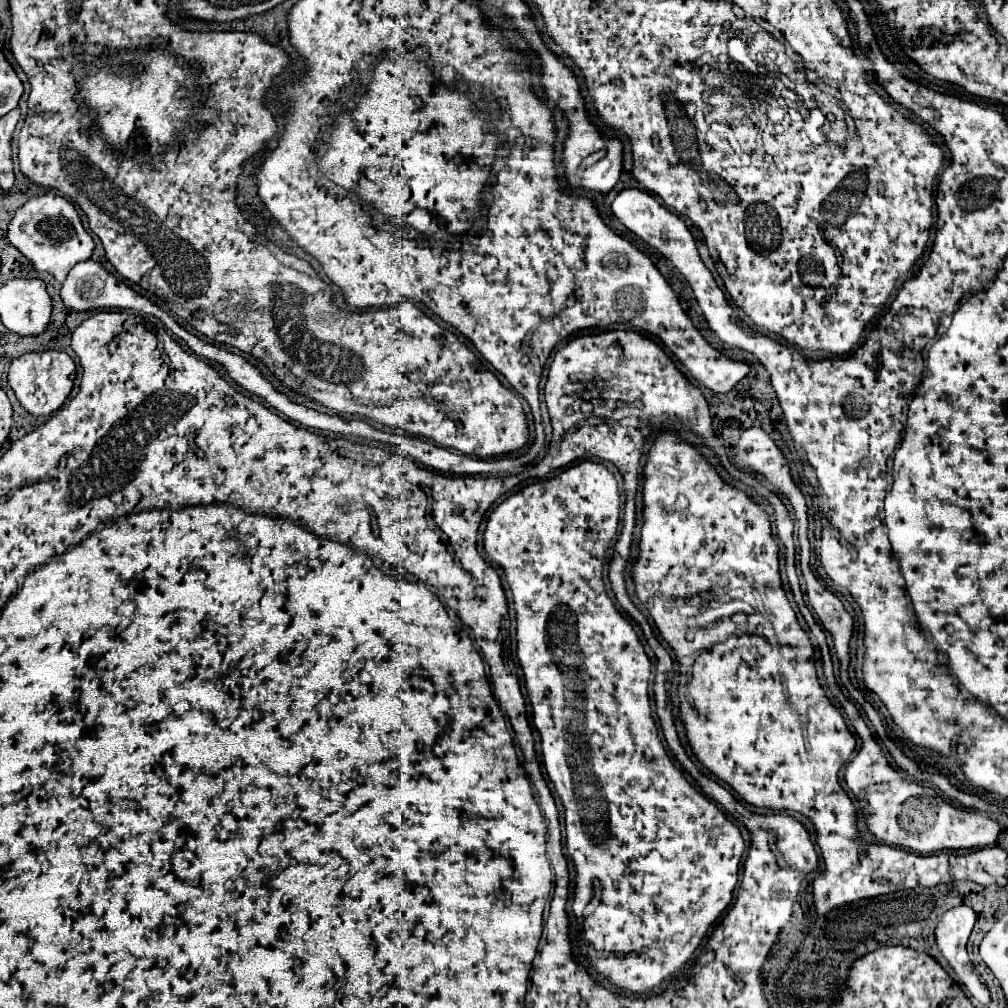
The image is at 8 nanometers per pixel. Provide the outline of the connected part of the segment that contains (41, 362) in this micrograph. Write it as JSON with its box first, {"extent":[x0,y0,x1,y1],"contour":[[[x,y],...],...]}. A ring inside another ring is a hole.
{"extent":[9,350,75,416],"contour":[[[59,350],[31,352],[15,358],[9,368],[9,386],[21,406],[33,416],[49,416],[63,406],[75,380],[75,362],[69,354]]]}

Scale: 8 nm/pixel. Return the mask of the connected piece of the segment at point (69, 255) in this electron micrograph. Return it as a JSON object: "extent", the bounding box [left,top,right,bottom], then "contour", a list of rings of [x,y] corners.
{"extent":[7,192,95,282],"contour":[[[57,192],[29,198],[9,222],[7,238],[35,266],[35,270],[53,274],[57,282],[63,282],[77,262],[89,260],[95,246],[93,238],[85,232],[75,206]]]}

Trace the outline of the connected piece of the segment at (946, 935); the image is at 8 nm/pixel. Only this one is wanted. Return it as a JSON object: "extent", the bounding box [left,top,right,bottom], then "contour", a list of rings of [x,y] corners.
{"extent":[935,906,991,1004],"contour":[[[957,906],[941,918],[935,938],[941,954],[947,958],[951,968],[957,974],[957,980],[971,992],[973,998],[977,998],[981,1004],[989,1004],[991,996],[987,986],[979,980],[975,968],[967,960],[967,940],[973,930],[973,924],[977,920],[977,914],[969,906]]]}

